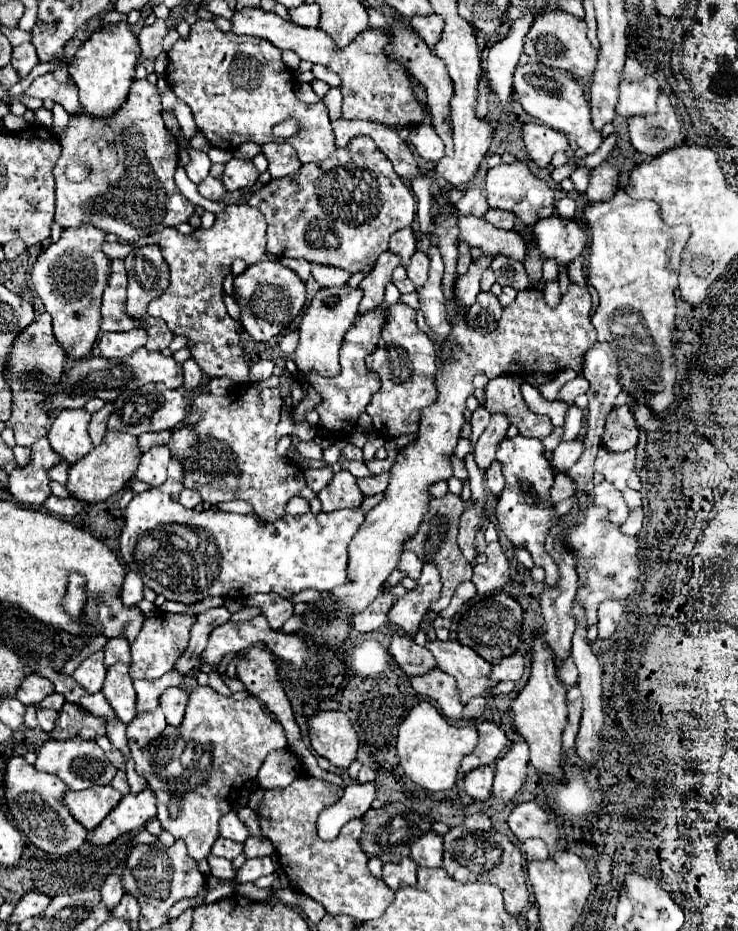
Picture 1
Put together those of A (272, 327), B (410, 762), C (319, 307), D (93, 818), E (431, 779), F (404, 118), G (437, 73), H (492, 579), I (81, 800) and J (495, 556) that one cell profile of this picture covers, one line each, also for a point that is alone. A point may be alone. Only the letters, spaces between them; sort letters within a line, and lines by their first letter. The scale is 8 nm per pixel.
A
B E
C
D I
F
G
H J

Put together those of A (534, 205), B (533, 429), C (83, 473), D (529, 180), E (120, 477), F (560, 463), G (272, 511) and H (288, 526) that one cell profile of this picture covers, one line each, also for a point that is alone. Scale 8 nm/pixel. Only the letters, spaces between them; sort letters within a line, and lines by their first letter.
A D
B
C E
F
G
H

